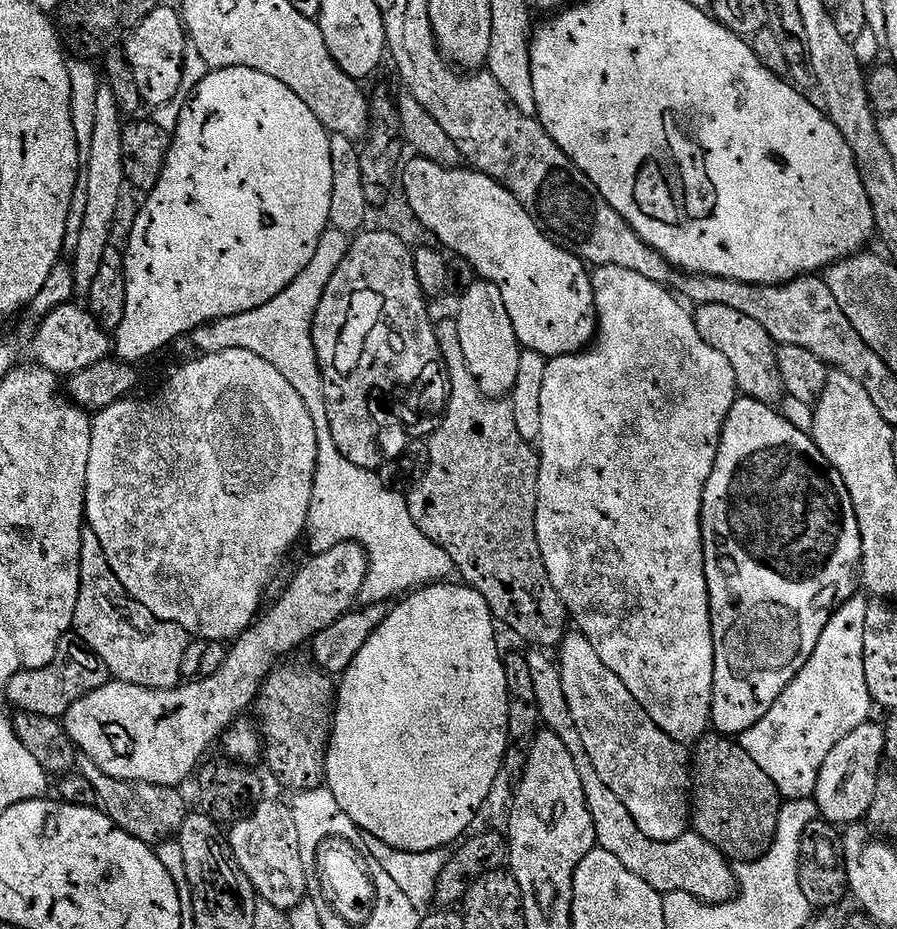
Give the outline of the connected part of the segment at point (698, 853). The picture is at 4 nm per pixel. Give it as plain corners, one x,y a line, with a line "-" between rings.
603,787
591,789
588,796
588,809
596,831
594,840
599,847
605,848
626,870
638,874
642,882
654,886
662,894
685,892
698,898
703,904
725,904
733,899
737,891
733,865
728,857
723,856
710,842
706,842
695,831
689,830
677,840
658,842
646,838
642,830
630,818
630,810
622,806
616,795

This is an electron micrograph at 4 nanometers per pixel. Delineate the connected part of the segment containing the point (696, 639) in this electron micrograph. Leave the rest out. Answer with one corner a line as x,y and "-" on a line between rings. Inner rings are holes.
613,264
593,267
590,275
596,303
598,342
583,352
551,357
545,363
548,365
540,376
540,469
536,491
536,537
542,562
546,566
546,574
550,574
550,582
554,590
558,590
560,602
564,605
571,623
580,627
581,634
596,651
595,659
610,666
610,670
614,670
614,674
622,678
626,690
634,694
634,698
646,710
646,714
650,714
653,722
666,735
688,746
709,731
712,719
714,638
704,569
702,513
706,482
714,470
714,462
720,449
720,435
724,429
724,424
716,424
716,416
720,416
723,423
728,417
728,412
716,412
716,404
724,404
724,400
734,403
738,399
738,370
730,366
730,362
726,362
726,357
718,354
714,346
704,341
702,334
698,334
696,329
693,313
673,293
663,288
659,279
649,278
-
630,378
650,378
650,392
642,396
630,386

